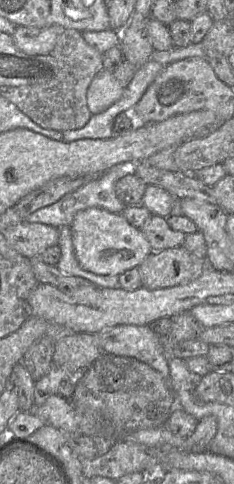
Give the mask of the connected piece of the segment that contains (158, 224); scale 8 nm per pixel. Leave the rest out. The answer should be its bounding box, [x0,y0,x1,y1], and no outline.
[140,215,186,251]

